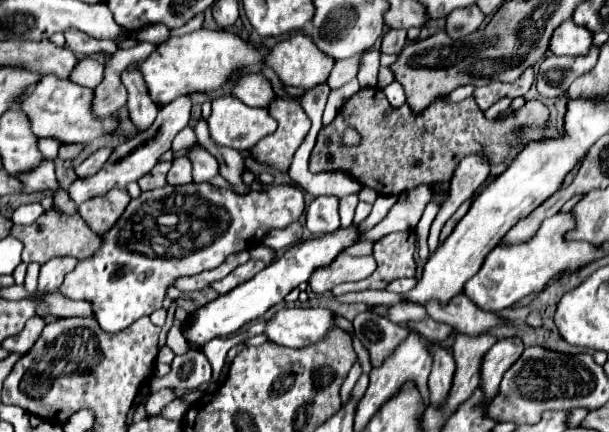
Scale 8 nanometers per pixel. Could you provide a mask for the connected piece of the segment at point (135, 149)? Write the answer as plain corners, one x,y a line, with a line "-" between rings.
178,97
176,101
172,101
168,105
162,105
160,111
158,111
156,121
144,133
138,133
130,141
118,145
114,149
114,153
110,155
110,159
106,161
106,165
96,175
92,175
88,179
76,179
70,185
70,189
68,189
70,197
80,205
82,201
86,201
90,197
106,195
110,189
126,189
126,185
130,181
138,181
140,177
144,177
146,173
150,173
152,167
158,163
158,159
172,147
172,139
188,125
190,107
192,107
190,97

